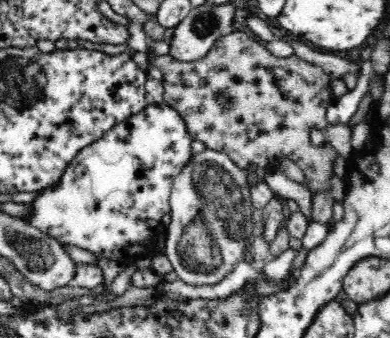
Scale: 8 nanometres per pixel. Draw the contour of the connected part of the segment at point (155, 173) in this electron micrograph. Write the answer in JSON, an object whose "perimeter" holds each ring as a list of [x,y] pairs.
{"perimeter":[[[161,102],[158,105],[150,105],[128,117],[125,121],[119,122],[113,129],[110,129],[102,139],[95,141],[94,144],[88,145],[85,149],[82,149],[73,160],[70,161],[67,169],[63,172],[59,183],[51,188],[45,189],[39,192],[39,195],[29,205],[30,212],[27,216],[23,216],[25,222],[37,226],[43,233],[58,239],[61,244],[76,245],[81,249],[87,249],[91,253],[95,254],[98,258],[109,258],[115,260],[118,263],[124,263],[132,260],[138,255],[138,253],[149,247],[149,243],[152,243],[155,229],[161,224],[161,219],[166,213],[170,213],[170,195],[171,187],[173,187],[173,181],[175,177],[181,173],[181,170],[187,165],[188,161],[191,161],[191,136],[187,134],[187,124],[183,120],[183,116],[177,112],[177,110],[171,108],[169,104]]]}

